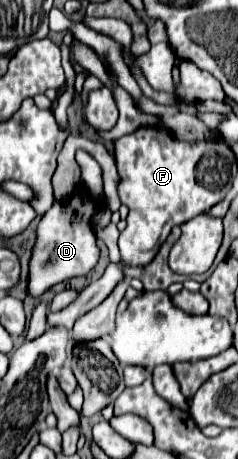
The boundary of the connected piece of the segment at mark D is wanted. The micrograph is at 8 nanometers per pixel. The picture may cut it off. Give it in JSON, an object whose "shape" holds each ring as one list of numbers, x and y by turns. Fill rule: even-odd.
{"shape":[[82,190,72,196,66,204,54,202,54,206,44,214,38,224,38,242,30,260,30,296,40,296,50,286,70,280,74,276,86,276,98,262,98,246,92,230,92,216,98,212,98,204,88,198,88,192]]}

